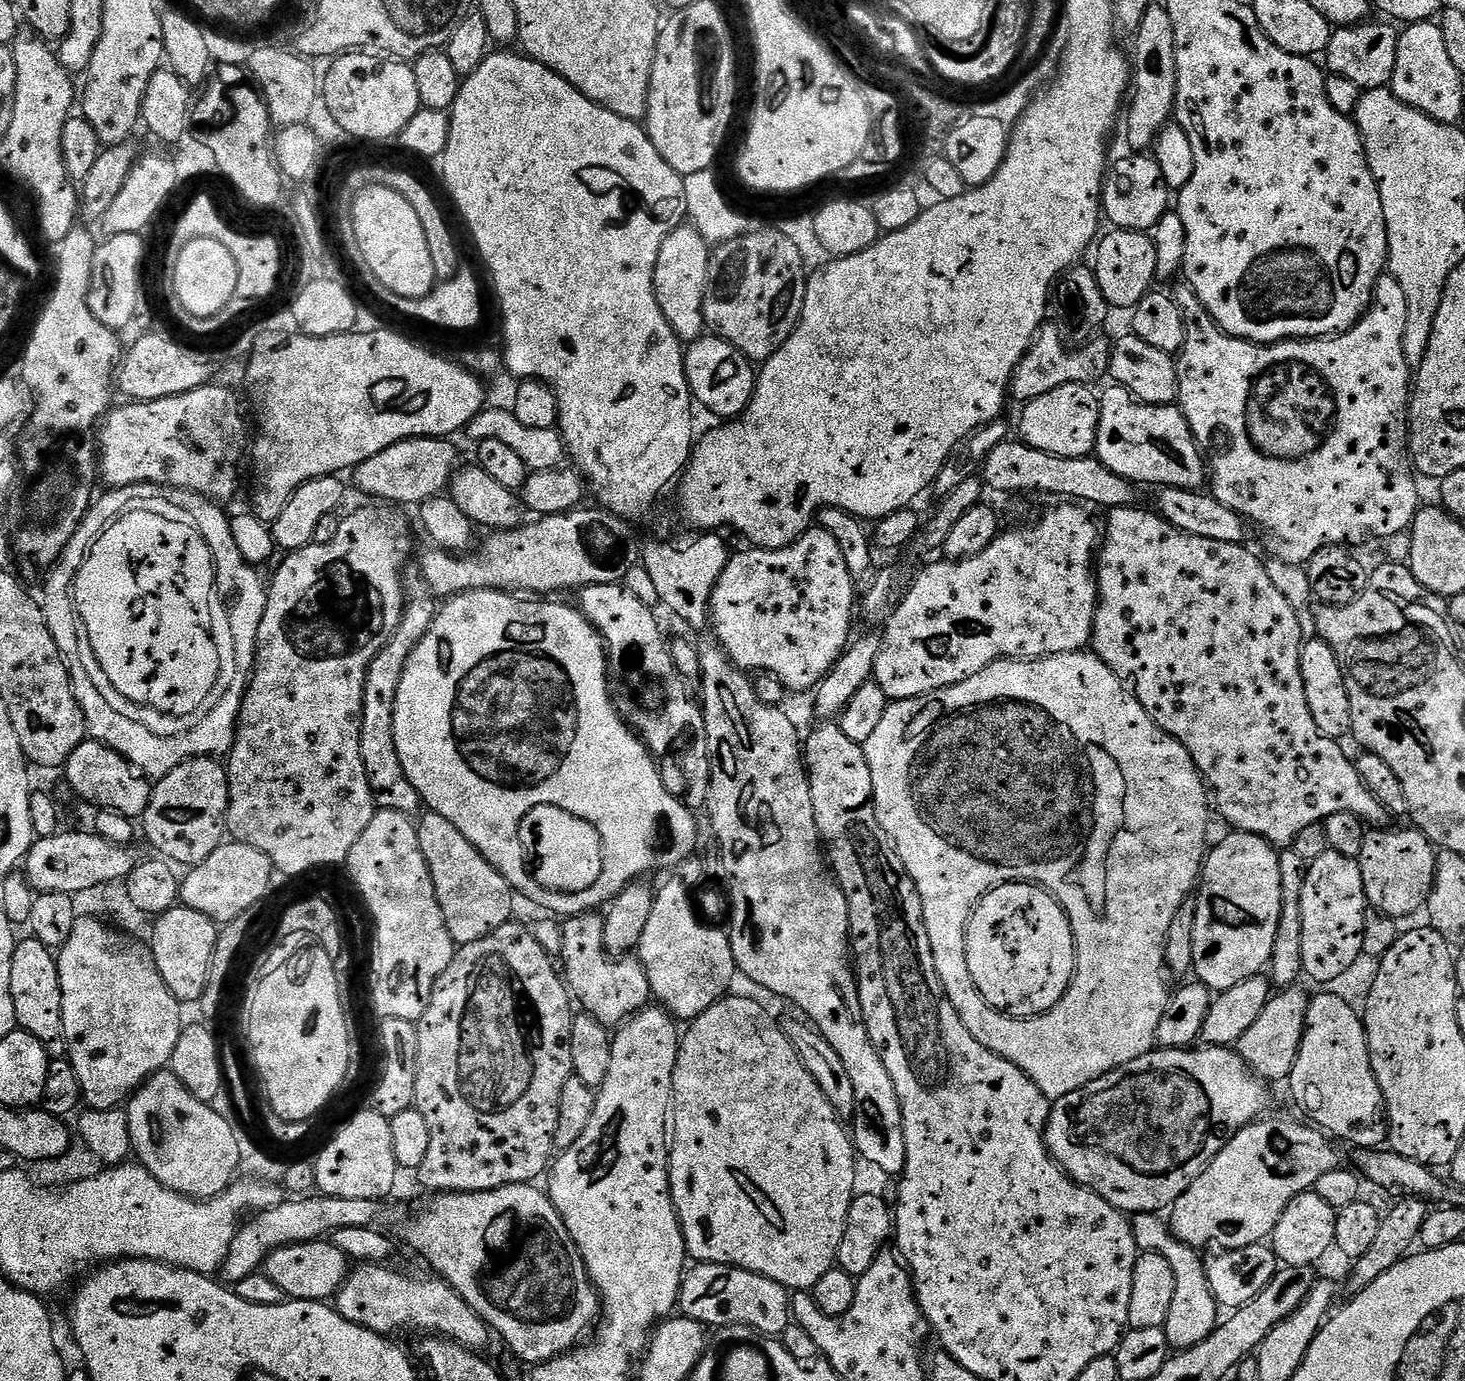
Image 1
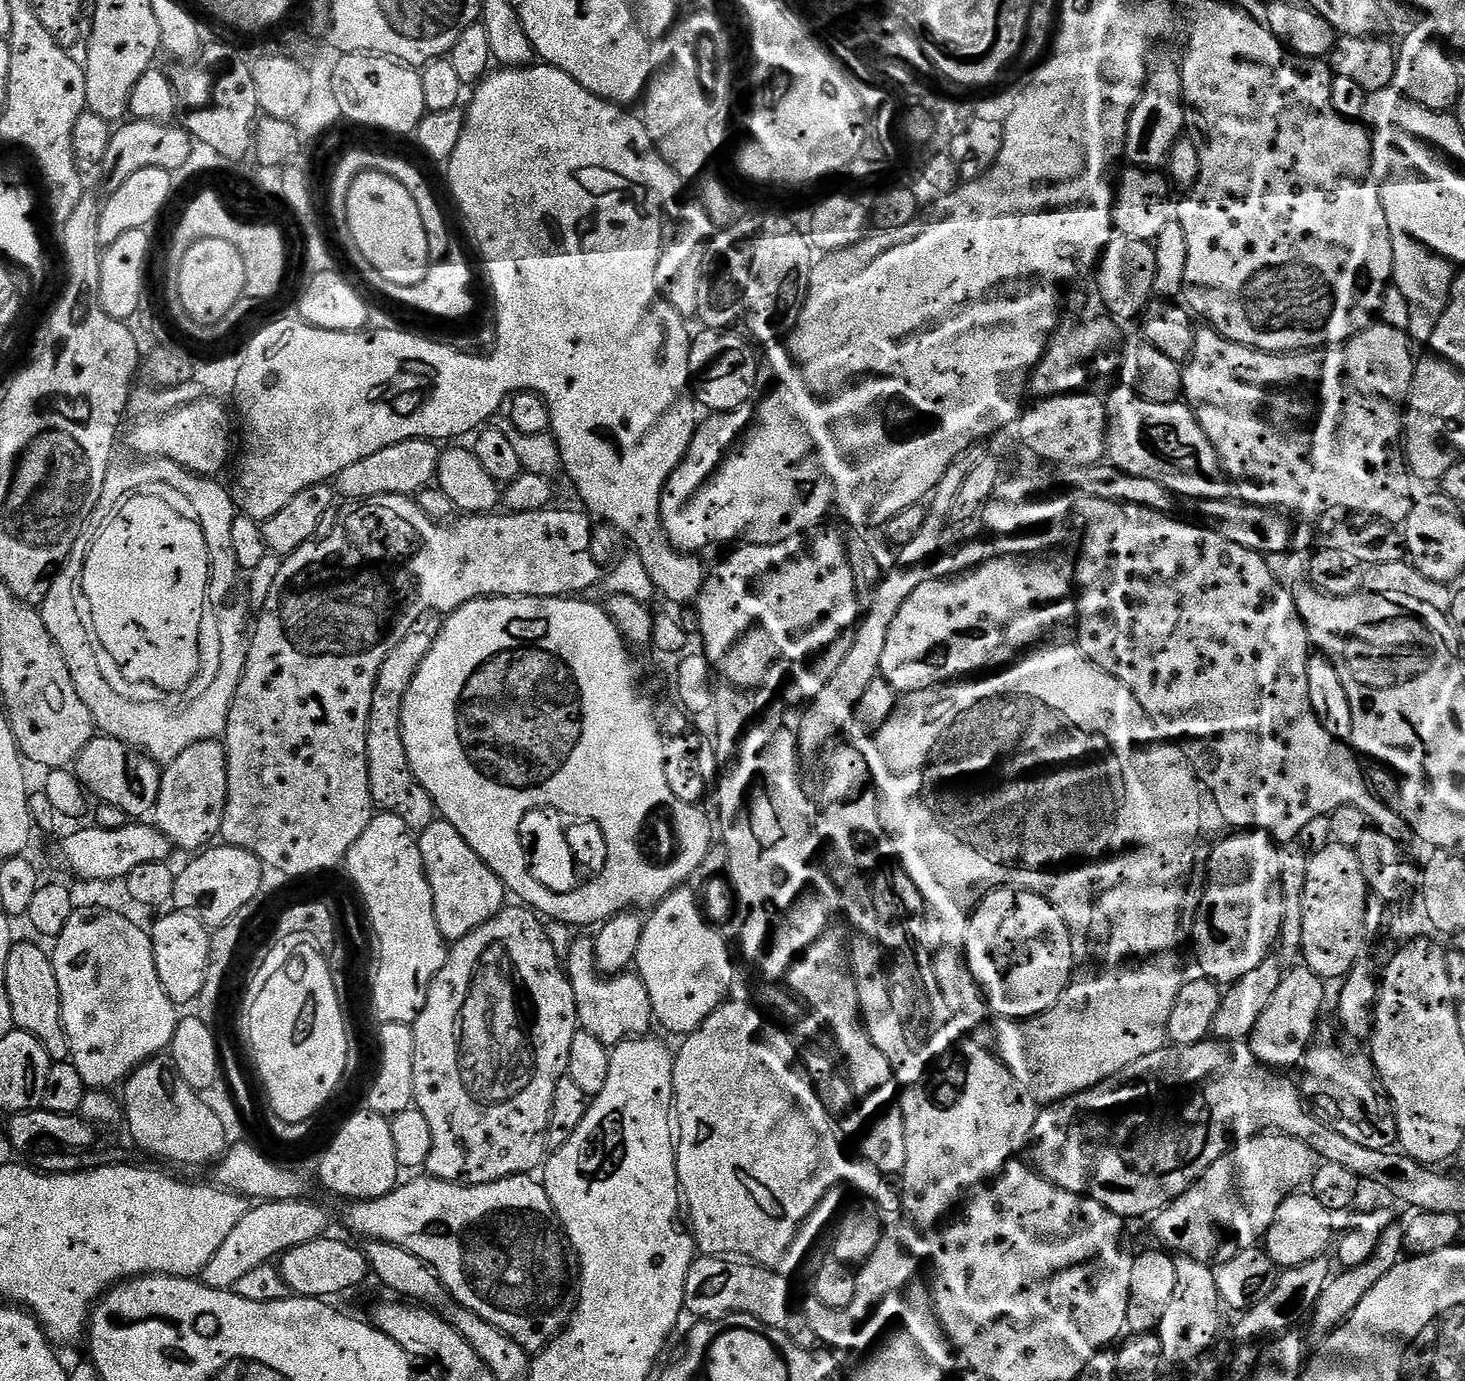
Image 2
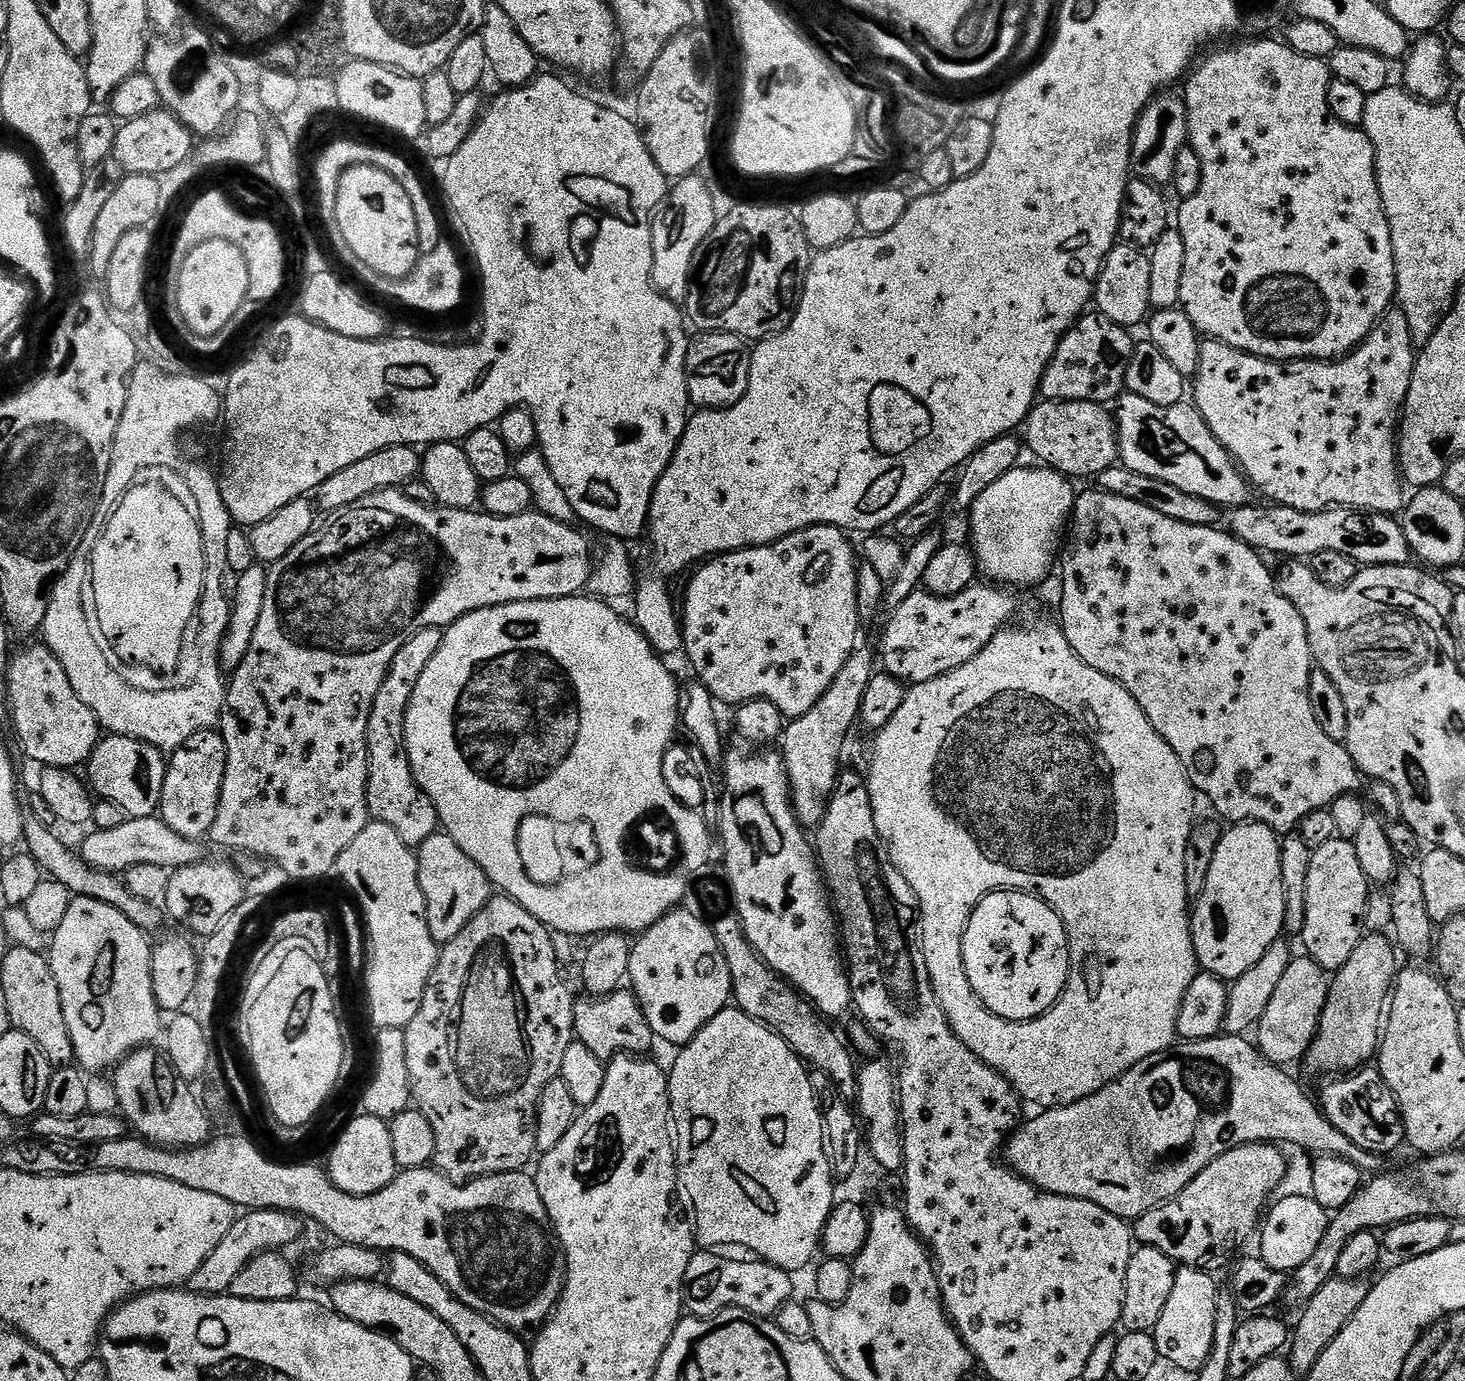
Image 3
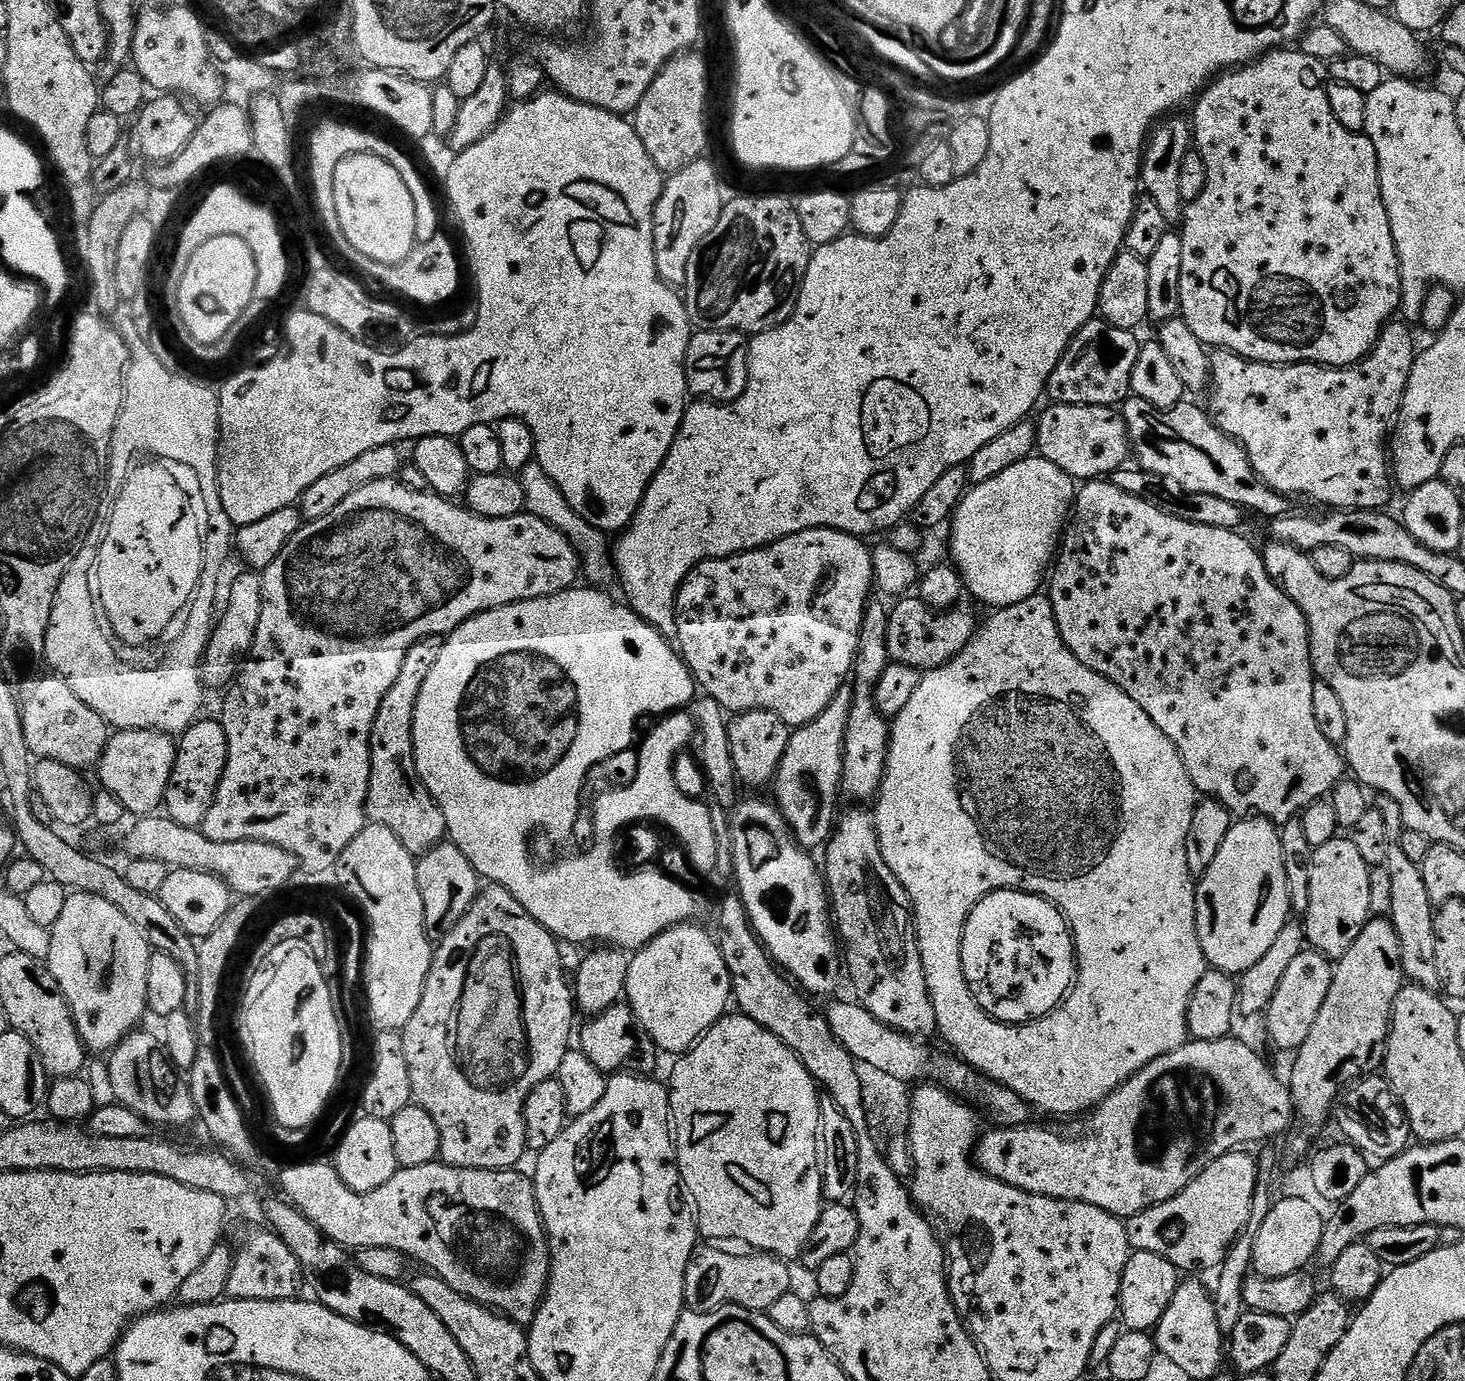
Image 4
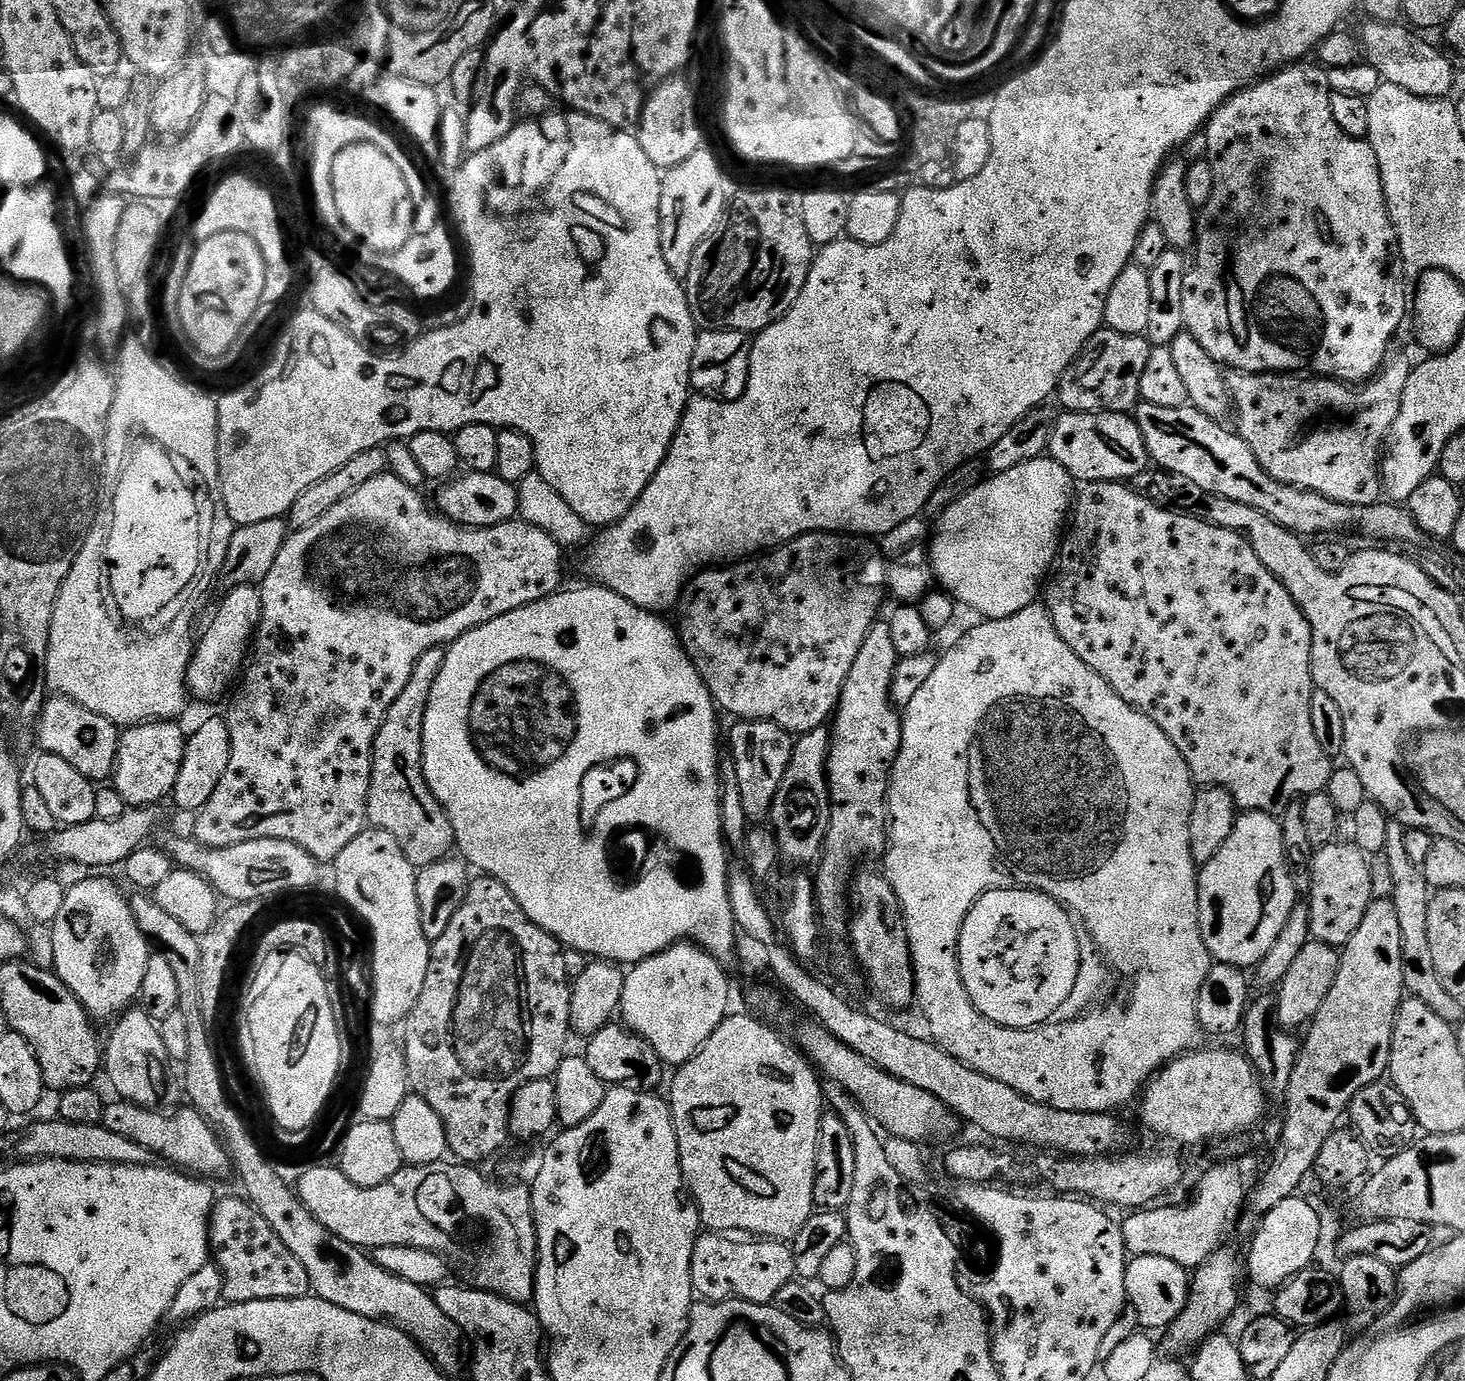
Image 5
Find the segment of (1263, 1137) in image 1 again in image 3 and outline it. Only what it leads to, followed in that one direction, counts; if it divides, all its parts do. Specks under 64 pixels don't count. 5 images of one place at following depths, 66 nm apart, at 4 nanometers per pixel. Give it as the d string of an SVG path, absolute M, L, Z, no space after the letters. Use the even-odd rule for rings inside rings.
M1272 1142L1231 1148L1201 1170L1173 1200L1139 1216L1134 1221L1135 1239L1145 1248L1162 1250L1178 1266L1205 1270L1222 1267L1231 1258L1236 1244L1257 1231L1266 1205L1273 1199L1272 1191L1288 1172L1288 1164L1279 1150Z

